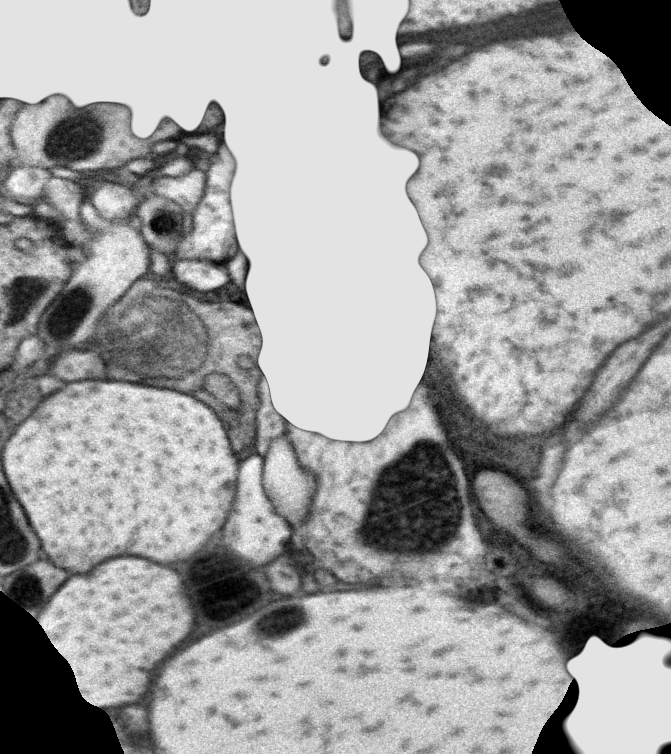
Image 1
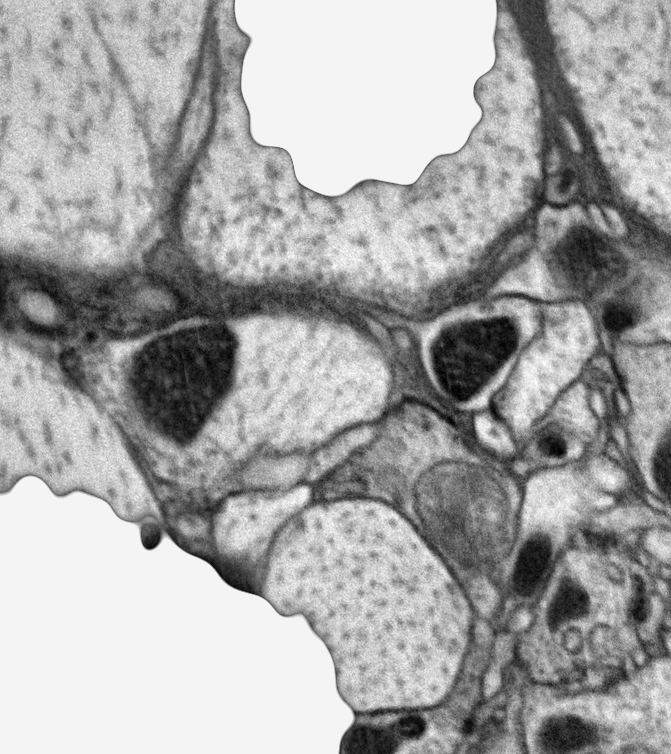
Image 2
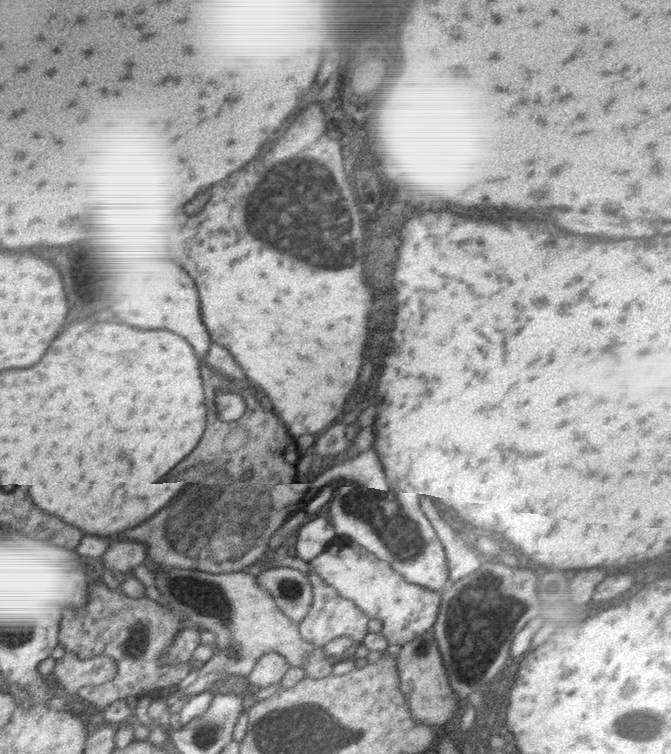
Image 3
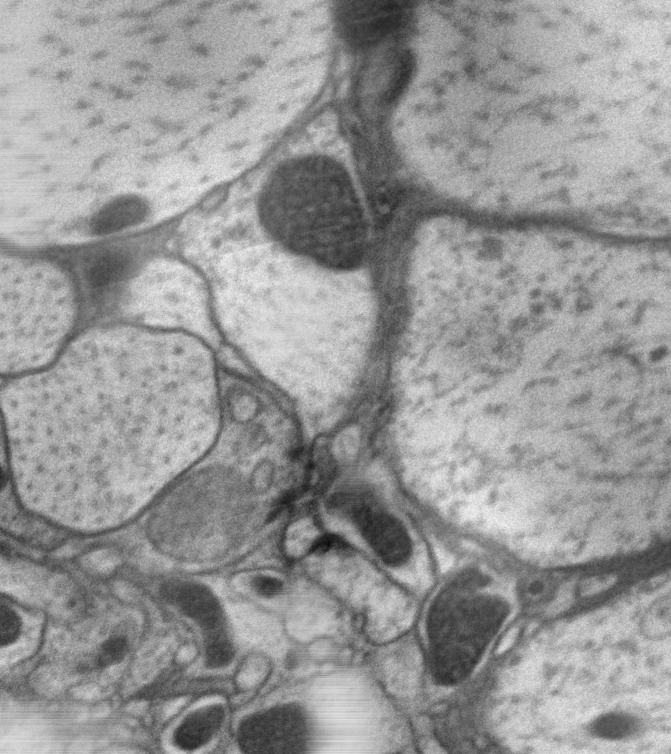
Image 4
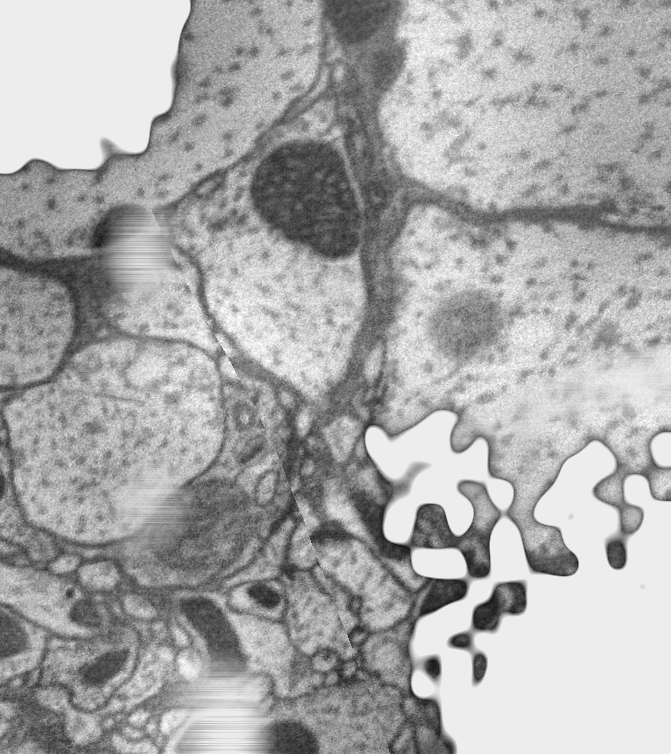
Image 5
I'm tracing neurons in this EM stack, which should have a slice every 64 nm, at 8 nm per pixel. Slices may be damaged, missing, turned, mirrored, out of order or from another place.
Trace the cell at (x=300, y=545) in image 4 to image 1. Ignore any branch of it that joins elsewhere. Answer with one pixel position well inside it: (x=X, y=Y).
(x=199, y=276)

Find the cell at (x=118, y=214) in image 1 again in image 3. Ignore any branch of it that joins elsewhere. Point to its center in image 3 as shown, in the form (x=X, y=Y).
(x=270, y=670)

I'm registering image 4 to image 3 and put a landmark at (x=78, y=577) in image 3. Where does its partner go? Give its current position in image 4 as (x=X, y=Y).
(x=63, y=576)

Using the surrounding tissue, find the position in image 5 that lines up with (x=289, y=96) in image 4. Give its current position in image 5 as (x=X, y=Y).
(x=285, y=85)

